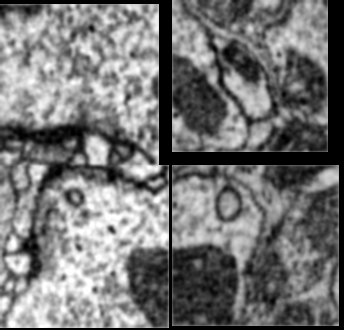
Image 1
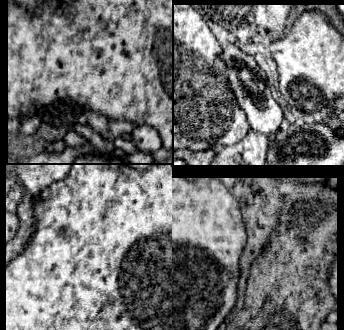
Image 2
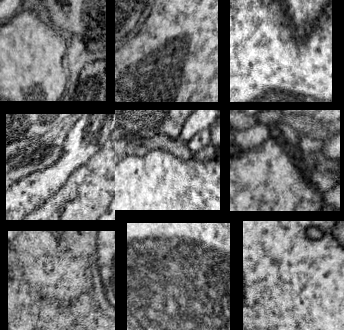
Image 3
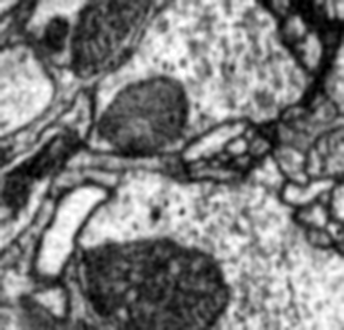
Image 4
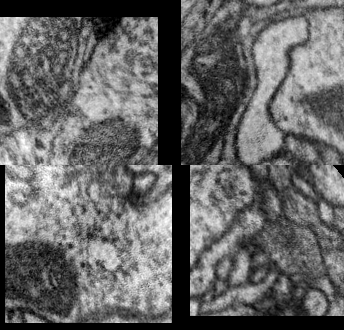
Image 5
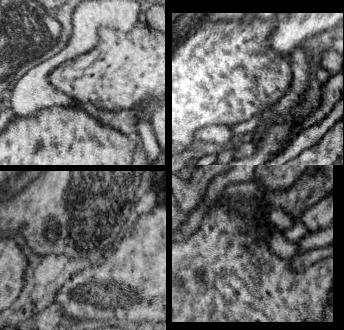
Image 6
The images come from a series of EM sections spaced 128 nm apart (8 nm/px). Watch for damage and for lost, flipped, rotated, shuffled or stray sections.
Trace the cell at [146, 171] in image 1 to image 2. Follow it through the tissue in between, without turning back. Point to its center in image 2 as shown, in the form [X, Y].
[146, 140]

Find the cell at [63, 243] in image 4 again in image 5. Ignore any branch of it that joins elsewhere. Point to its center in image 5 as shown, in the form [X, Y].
[258, 138]

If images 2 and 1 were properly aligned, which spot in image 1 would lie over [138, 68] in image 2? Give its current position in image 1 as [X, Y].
[130, 95]

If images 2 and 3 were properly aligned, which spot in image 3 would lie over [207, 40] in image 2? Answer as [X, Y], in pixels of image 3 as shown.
[129, 41]

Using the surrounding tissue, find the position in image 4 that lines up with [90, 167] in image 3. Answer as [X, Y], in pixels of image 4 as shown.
[68, 169]

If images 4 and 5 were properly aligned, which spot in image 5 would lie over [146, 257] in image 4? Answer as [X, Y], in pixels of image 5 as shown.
[16, 248]

